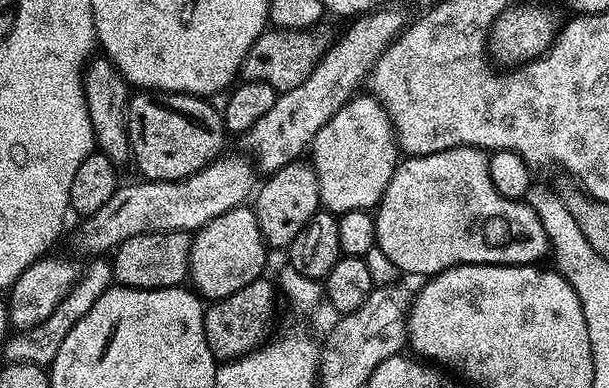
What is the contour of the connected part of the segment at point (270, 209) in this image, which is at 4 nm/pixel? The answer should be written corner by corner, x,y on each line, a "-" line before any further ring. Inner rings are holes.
306,161
285,163
269,178
270,180
263,187
261,184
257,188
252,199
252,210
260,225
260,233
267,248
282,247
282,249
286,249
296,237
296,233
300,233
300,229
304,229
304,225
308,225
308,221
320,210
322,198
318,188
318,178
313,166

